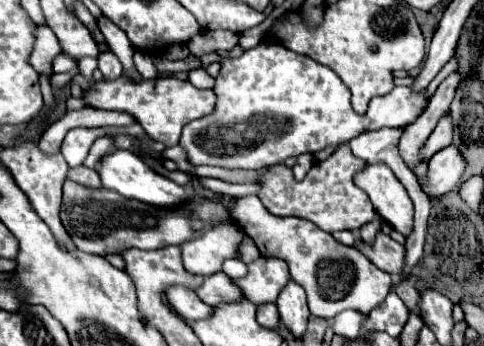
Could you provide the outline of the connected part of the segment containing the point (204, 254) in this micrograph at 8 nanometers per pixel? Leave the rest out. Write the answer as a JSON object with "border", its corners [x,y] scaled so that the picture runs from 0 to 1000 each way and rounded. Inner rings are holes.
{"border":[[[473,639],[469,650],[424,668],[407,691],[382,697],[374,708],[374,749],[382,783],[419,801],[457,783],[457,760],[490,737],[502,685],[506,673],[481,639]]]}

